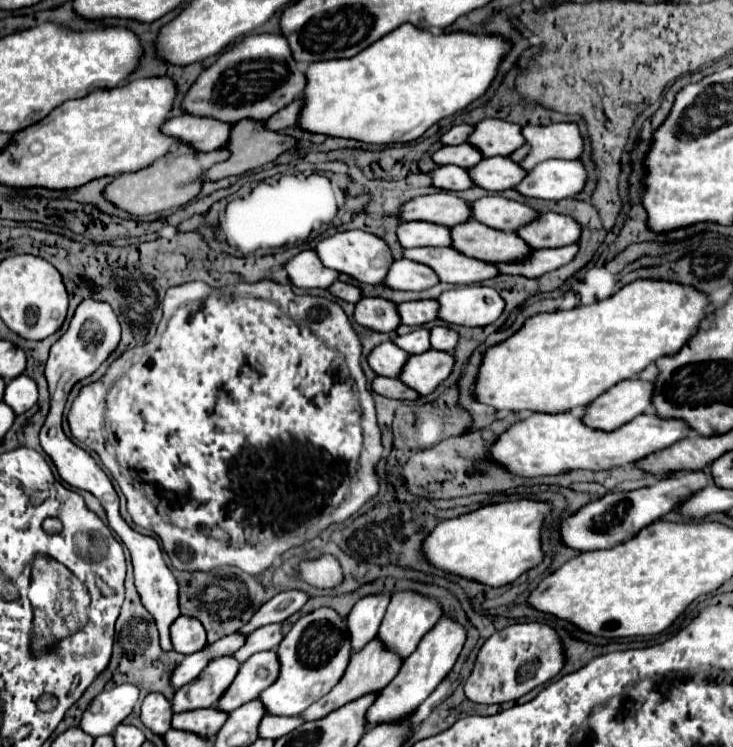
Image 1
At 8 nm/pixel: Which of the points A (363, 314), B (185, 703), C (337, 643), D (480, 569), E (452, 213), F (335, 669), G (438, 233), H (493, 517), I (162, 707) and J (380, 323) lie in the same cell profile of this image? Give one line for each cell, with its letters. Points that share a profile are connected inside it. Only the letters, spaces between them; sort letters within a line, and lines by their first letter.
A J
B
C F
D H
E
G
I

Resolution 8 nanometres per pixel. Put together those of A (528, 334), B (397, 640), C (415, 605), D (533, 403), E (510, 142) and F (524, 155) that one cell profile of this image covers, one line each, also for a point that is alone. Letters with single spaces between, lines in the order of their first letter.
A D
B C
E
F

